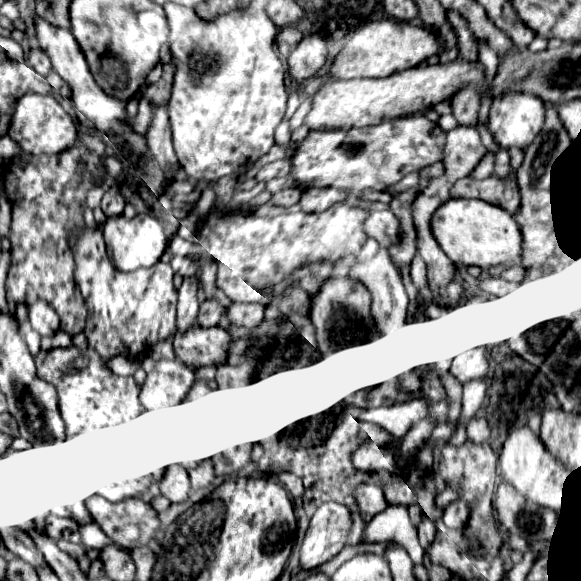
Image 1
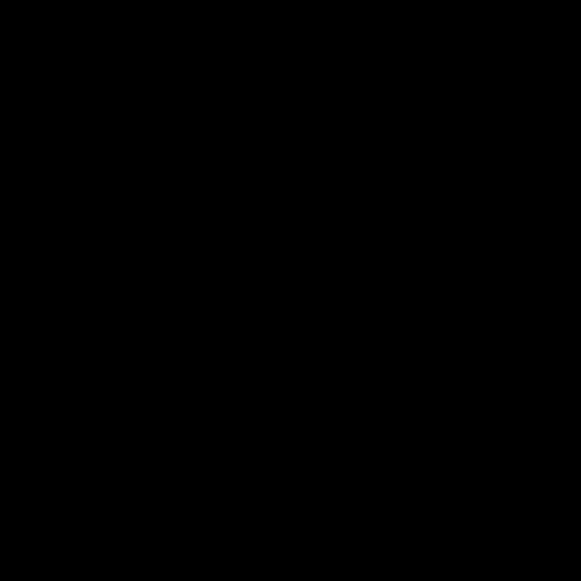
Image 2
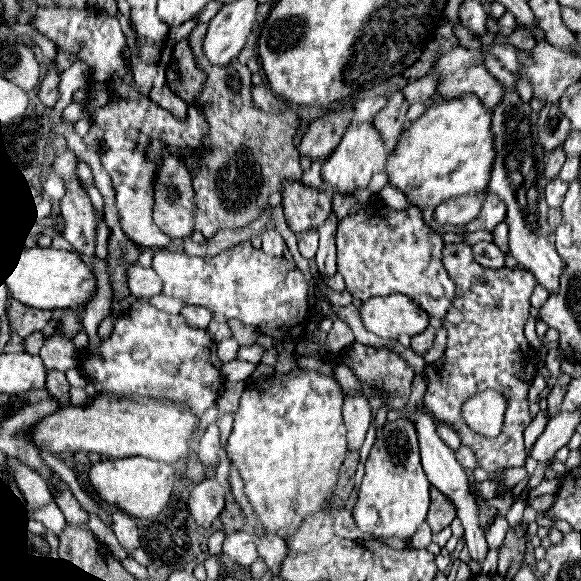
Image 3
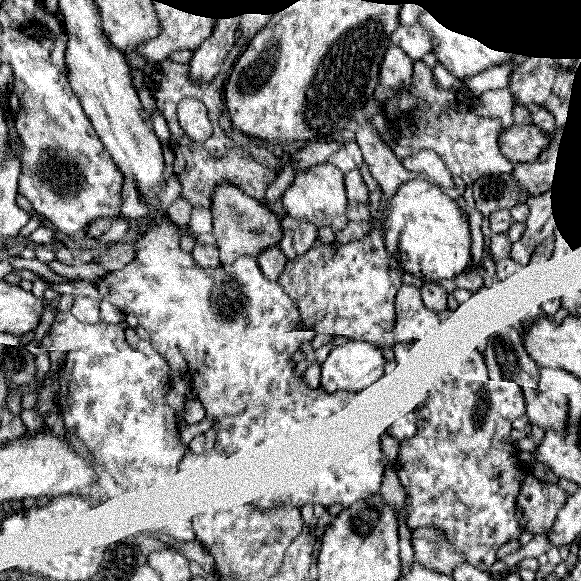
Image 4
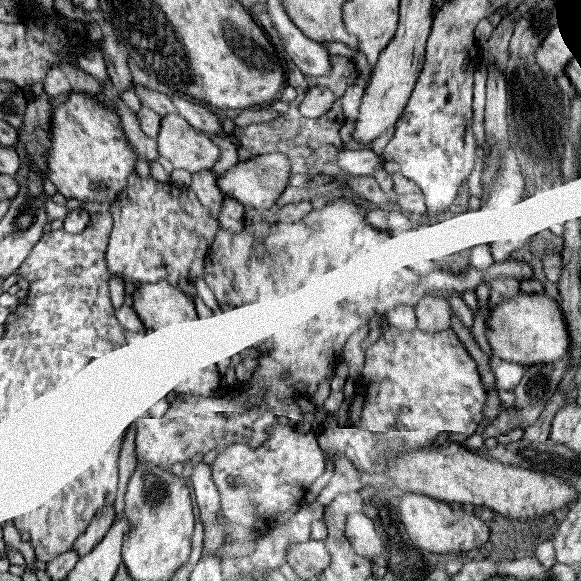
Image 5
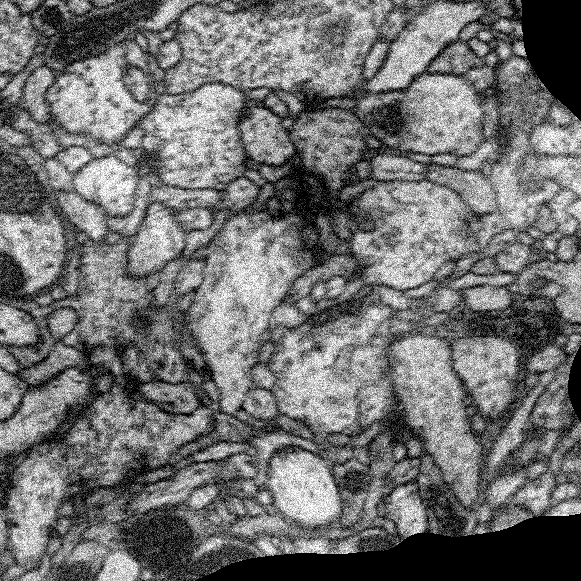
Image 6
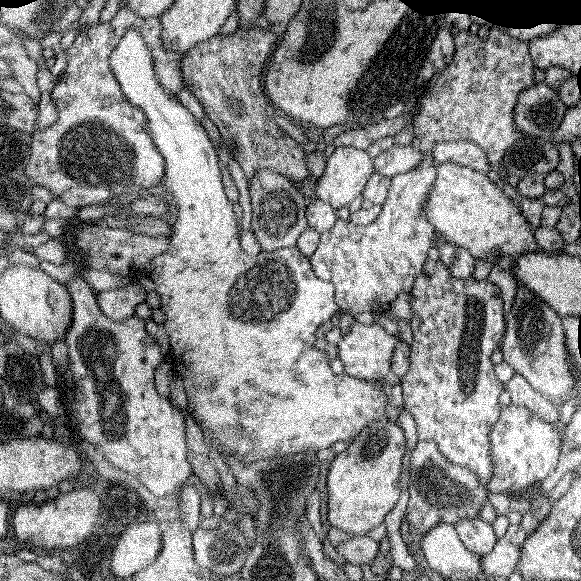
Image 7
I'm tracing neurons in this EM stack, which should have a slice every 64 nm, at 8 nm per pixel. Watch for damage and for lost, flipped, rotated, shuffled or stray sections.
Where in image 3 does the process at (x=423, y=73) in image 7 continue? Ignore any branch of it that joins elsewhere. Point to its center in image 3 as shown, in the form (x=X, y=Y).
(x=473, y=17)

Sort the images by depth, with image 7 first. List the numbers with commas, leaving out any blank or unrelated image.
7, 4, 5, 6, 3, 1

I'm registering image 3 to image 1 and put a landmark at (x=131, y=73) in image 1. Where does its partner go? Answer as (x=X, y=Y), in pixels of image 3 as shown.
(x=384, y=458)

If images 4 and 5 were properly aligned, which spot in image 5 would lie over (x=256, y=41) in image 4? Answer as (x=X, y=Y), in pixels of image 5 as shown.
(x=242, y=10)

